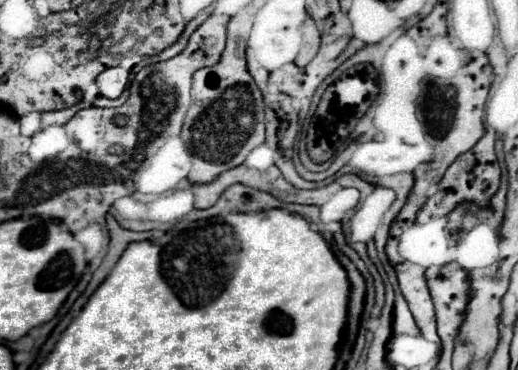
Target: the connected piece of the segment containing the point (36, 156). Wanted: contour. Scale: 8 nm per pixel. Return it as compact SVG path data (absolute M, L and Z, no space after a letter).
M46 127L40 133L36 133L32 137L32 145L30 145L30 159L34 163L42 163L54 155L58 155L60 151L66 149L66 135L64 135L64 127Z

